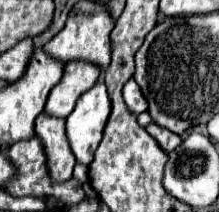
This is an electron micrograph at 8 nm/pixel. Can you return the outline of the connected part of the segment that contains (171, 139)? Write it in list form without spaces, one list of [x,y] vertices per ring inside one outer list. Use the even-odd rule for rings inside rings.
[[[150,122],[150,124],[146,126],[146,130],[148,130],[148,134],[162,146],[162,150],[166,150],[166,152],[172,152],[172,150],[174,150],[176,146],[180,146],[180,142],[182,142],[182,138],[180,138],[178,134],[170,132],[170,130],[154,124],[154,122]]]

